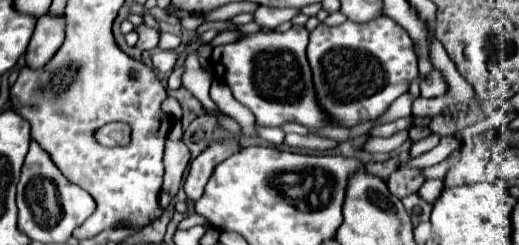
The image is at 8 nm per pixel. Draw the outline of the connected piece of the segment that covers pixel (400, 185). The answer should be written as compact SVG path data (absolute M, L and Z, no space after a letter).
M403 169L403 171L391 173L387 185L389 185L389 191L395 197L403 199L403 197L407 197L411 193L417 193L419 187L423 185L423 181L425 179L421 177L421 171L419 169Z

